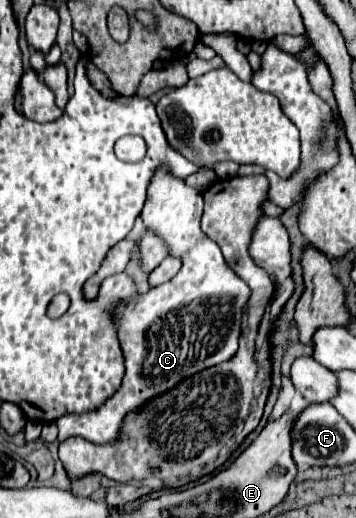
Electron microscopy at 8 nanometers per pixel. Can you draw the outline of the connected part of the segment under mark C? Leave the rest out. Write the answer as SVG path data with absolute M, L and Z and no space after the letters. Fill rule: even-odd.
M165 165L157 167L147 187L147 201L141 217L147 229L153 229L165 239L171 247L171 255L183 259L183 267L172 280L153 287L149 293L118 303L119 341L125 355L123 385L95 413L59 417L57 427L61 443L69 437L83 437L97 445L119 441L123 421L131 411L141 411L147 399L163 395L163 391L179 385L185 377L231 359L239 349L241 319L249 289L227 265L219 245L201 231L201 213L203 193L171 175ZM209 299L215 299L215 307L193 307ZM171 317L173 325L159 325L163 319L169 321Z

